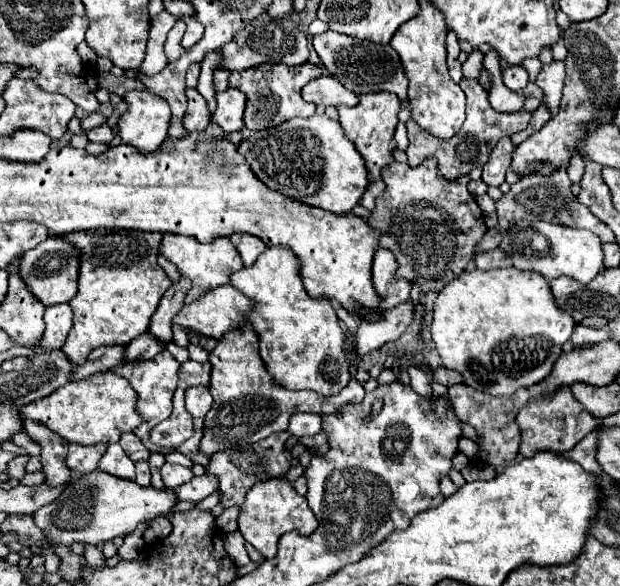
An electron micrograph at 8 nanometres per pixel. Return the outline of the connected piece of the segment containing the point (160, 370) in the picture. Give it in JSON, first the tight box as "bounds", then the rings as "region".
{"bounds":[112,351,180,453],"region":[[[162,351],[158,353],[158,357],[154,359],[136,359],[136,361],[124,361],[120,367],[114,367],[112,373],[120,375],[120,377],[126,377],[130,381],[130,385],[134,387],[134,391],[138,393],[138,403],[136,403],[136,411],[142,415],[142,423],[138,425],[138,429],[134,429],[134,433],[142,439],[144,447],[152,453],[170,453],[170,449],[164,449],[164,447],[158,447],[154,443],[150,443],[150,429],[154,425],[158,425],[160,421],[168,419],[170,413],[172,413],[172,395],[176,391],[176,383],[178,383],[178,369],[180,369],[180,363],[168,353],[168,351]]]}

